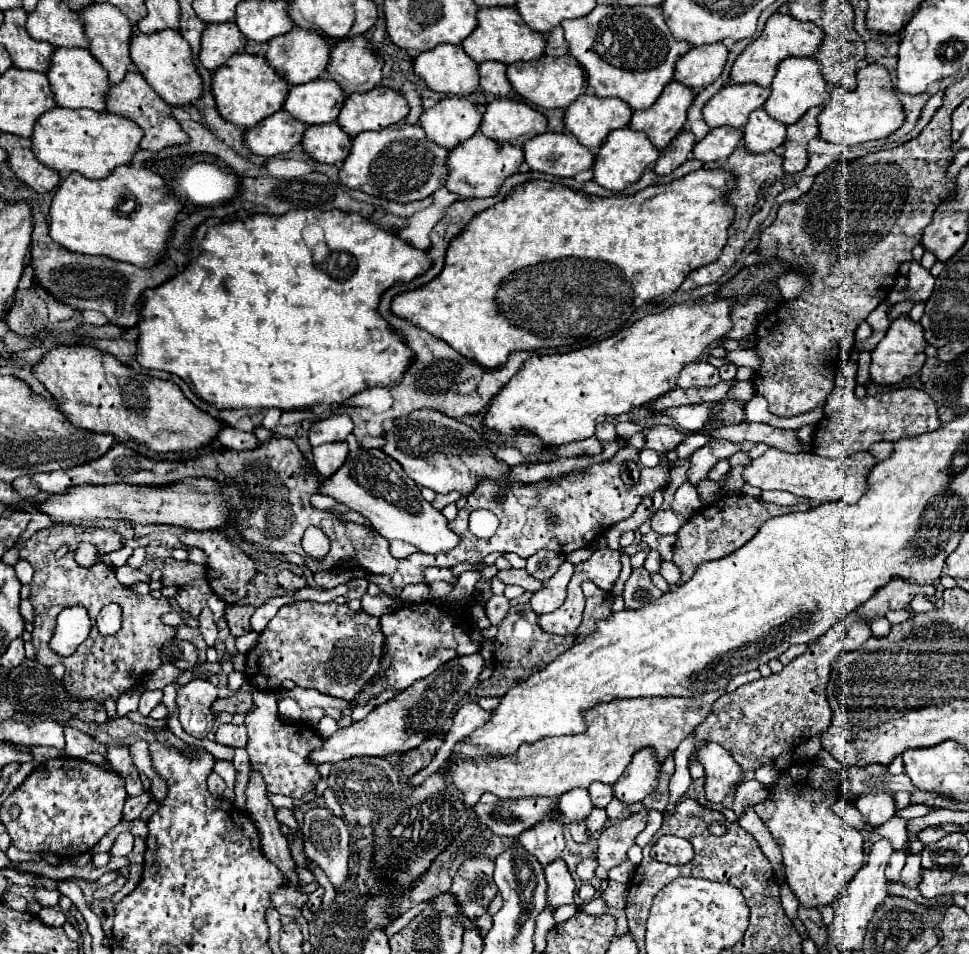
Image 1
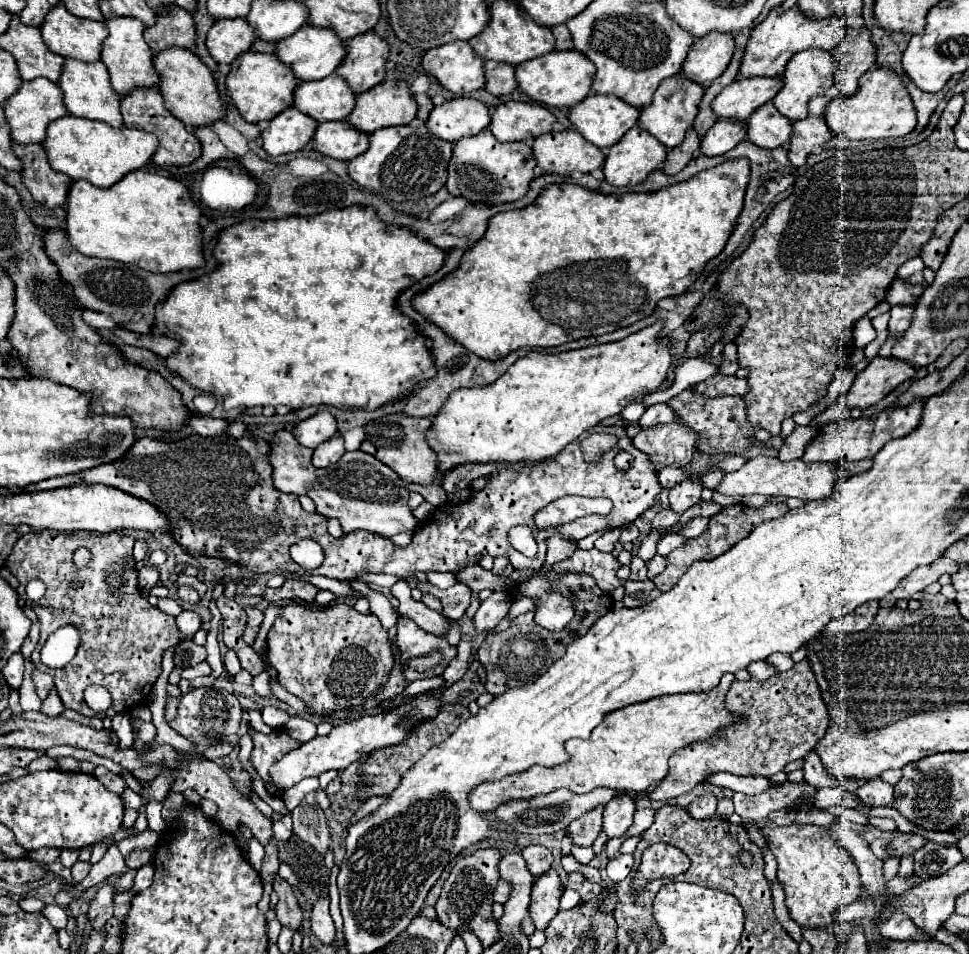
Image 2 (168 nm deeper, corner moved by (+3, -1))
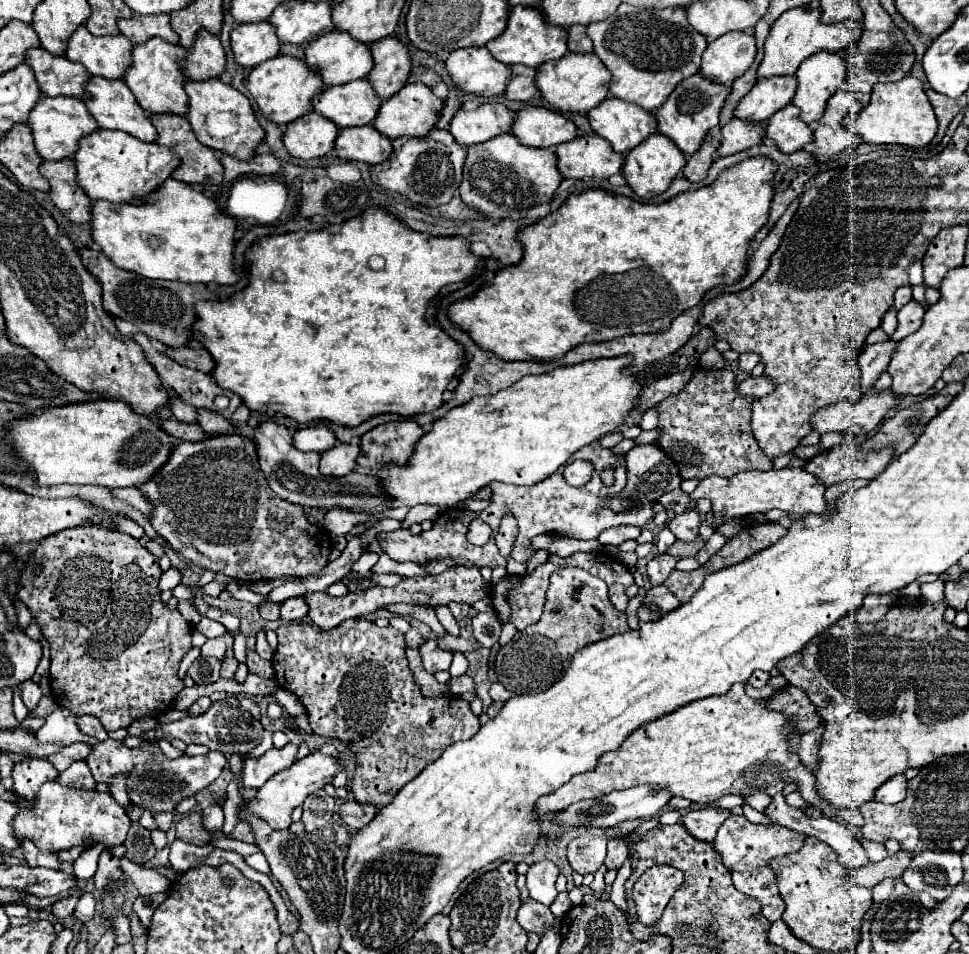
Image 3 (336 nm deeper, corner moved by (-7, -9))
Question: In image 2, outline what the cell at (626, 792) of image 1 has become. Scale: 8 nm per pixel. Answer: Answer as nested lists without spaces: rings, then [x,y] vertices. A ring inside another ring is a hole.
[[[618,794],[604,806],[604,832],[608,838],[624,836],[632,826],[632,816],[636,812],[636,804],[630,796]]]

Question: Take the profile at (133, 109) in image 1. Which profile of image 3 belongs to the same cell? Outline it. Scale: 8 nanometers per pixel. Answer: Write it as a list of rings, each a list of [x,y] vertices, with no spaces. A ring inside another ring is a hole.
[[[154,114],[152,124],[158,130],[158,144],[170,148],[172,152],[176,152],[182,158],[182,164],[176,168],[176,172],[172,174],[172,178],[186,182],[186,184],[220,184],[224,180],[224,168],[220,164],[220,160],[216,158],[214,150],[202,146],[194,132],[190,122],[184,116],[172,116],[172,114]]]

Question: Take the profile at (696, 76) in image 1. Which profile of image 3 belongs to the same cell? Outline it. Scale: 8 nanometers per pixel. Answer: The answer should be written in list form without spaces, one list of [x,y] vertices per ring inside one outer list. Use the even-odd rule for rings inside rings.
[[[728,32],[708,44],[702,56],[700,74],[712,82],[730,84],[756,58],[756,40],[752,32]]]

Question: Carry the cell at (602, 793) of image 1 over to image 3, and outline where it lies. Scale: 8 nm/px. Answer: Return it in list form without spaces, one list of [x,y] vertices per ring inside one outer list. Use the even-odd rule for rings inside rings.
[[[584,834],[572,840],[568,846],[568,862],[572,870],[582,876],[594,874],[604,862],[606,842],[608,842],[606,836],[592,836],[592,834]]]

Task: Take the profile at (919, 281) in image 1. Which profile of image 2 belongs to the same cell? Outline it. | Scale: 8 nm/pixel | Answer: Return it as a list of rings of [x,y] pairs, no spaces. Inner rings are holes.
[[[916,302],[914,304],[896,304],[892,308],[892,316],[890,316],[890,322],[888,322],[888,330],[892,334],[902,334],[910,326],[912,316],[914,316],[914,310],[916,310]]]

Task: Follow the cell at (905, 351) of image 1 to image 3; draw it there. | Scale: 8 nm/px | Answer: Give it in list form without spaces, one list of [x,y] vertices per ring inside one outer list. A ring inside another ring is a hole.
[[[870,390],[870,394],[862,396],[858,402],[836,402],[832,406],[826,406],[824,410],[818,410],[812,418],[812,430],[816,430],[820,436],[826,432],[844,432],[848,438],[854,436],[864,436],[868,432],[872,432],[888,414],[888,410],[892,410],[900,400],[896,400],[896,396],[890,390],[884,390],[880,394],[874,394],[874,390]]]

